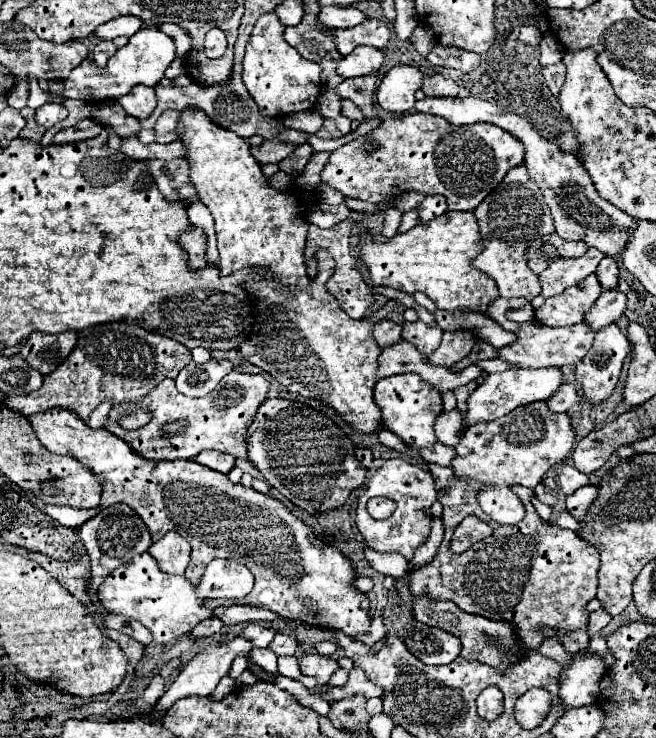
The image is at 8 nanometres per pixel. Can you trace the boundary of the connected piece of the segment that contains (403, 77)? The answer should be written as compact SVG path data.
M395 65L377 89L377 103L391 113L407 113L415 105L415 91L421 87L425 73L413 65Z

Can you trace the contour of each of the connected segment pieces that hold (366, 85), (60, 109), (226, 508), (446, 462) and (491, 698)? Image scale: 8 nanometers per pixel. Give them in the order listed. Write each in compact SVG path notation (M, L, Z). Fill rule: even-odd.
M371 73L371 75L365 75L365 77L345 79L335 91L337 91L339 97L353 101L361 109L365 121L371 121L371 119L379 117L377 105L373 101L375 83L377 83L377 73Z
M45 103L35 111L35 121L45 129L53 127L57 121L63 121L65 117L67 117L67 109L61 103Z
M51 409L51 411L43 411L43 413L35 413L29 415L29 421L33 425L35 435L39 437L41 443L45 443L45 447L51 453L63 453L63 455L71 455L73 459L77 459L79 463L85 463L85 467L89 467L95 475L95 479L101 483L103 493L101 493L101 503L99 507L111 507L115 503L127 503L129 507L133 507L139 517L143 519L143 523L147 525L151 539L163 537L167 531L177 531L179 535L183 535L193 551L191 551L191 563L185 571L185 579L189 579L189 583L193 581L195 585L201 581L201 575L207 567L207 563L215 557L227 557L227 559L237 559L243 565L247 565L251 569L251 573L255 575L255 587L253 591L241 599L205 599L205 607L215 609L219 605L233 605L233 603L247 603L247 605L255 605L255 607L263 607L263 609L271 609L277 611L279 615L287 617L287 619L299 619L303 623L313 623L319 627L329 627L329 629L339 629L345 635L361 635L361 633L369 633L369 599L365 593L357 591L351 585L351 579L355 575L353 563L333 545L327 545L321 537L317 537L311 531L311 525L307 525L303 519L299 519L297 515L293 515L285 503L265 497L263 493L255 491L253 487L243 487L241 483L231 483L227 479L227 475L217 473L209 467L203 467L195 461L187 461L187 459L177 459L177 461L149 461L149 459L141 459L141 455L137 455L137 451L133 451L131 447L127 447L127 443L119 437L115 437L113 433L109 433L107 429L91 429L87 427L73 411L67 409Z
M437 443L433 449L425 449L425 451L421 451L419 455L421 455L427 463L435 463L435 465L441 465L441 467L449 467L451 461L453 461L455 449Z
M491 685L481 691L481 695L477 697L477 713L485 721L493 721L503 713L503 693L497 685Z

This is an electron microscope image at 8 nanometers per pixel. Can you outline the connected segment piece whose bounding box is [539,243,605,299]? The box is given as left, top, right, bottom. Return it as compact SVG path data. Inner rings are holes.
M551 243L541 245L541 255L547 259L547 269L539 275L541 297L545 297L545 299L561 295L567 287L571 287L577 281L585 279L587 275L595 273L599 261L605 257L597 249L587 249L587 253L583 257L561 259L557 255L557 249Z

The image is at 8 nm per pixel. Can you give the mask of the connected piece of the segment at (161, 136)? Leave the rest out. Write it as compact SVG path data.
M163 111L155 123L155 141L171 143L177 139L177 111Z

